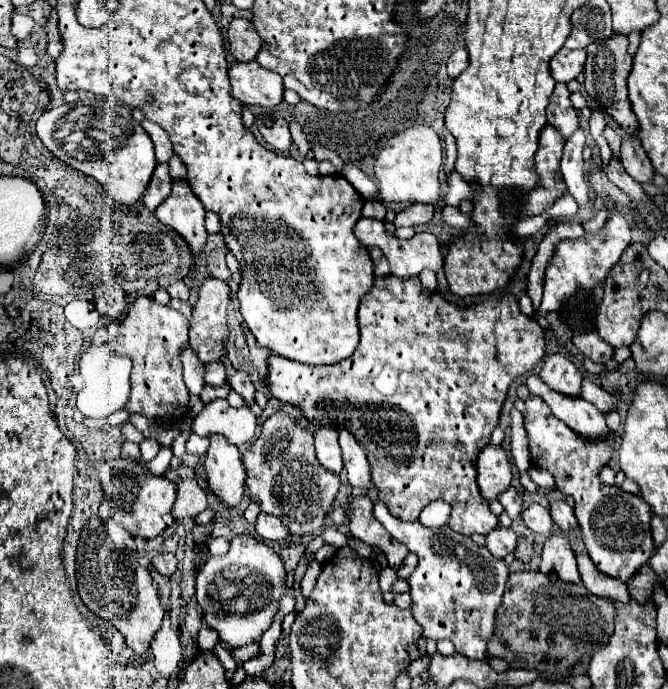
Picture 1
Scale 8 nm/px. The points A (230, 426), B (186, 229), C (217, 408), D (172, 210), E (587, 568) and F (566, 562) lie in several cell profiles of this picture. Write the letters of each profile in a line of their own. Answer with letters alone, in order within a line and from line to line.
A C
B D
E
F

